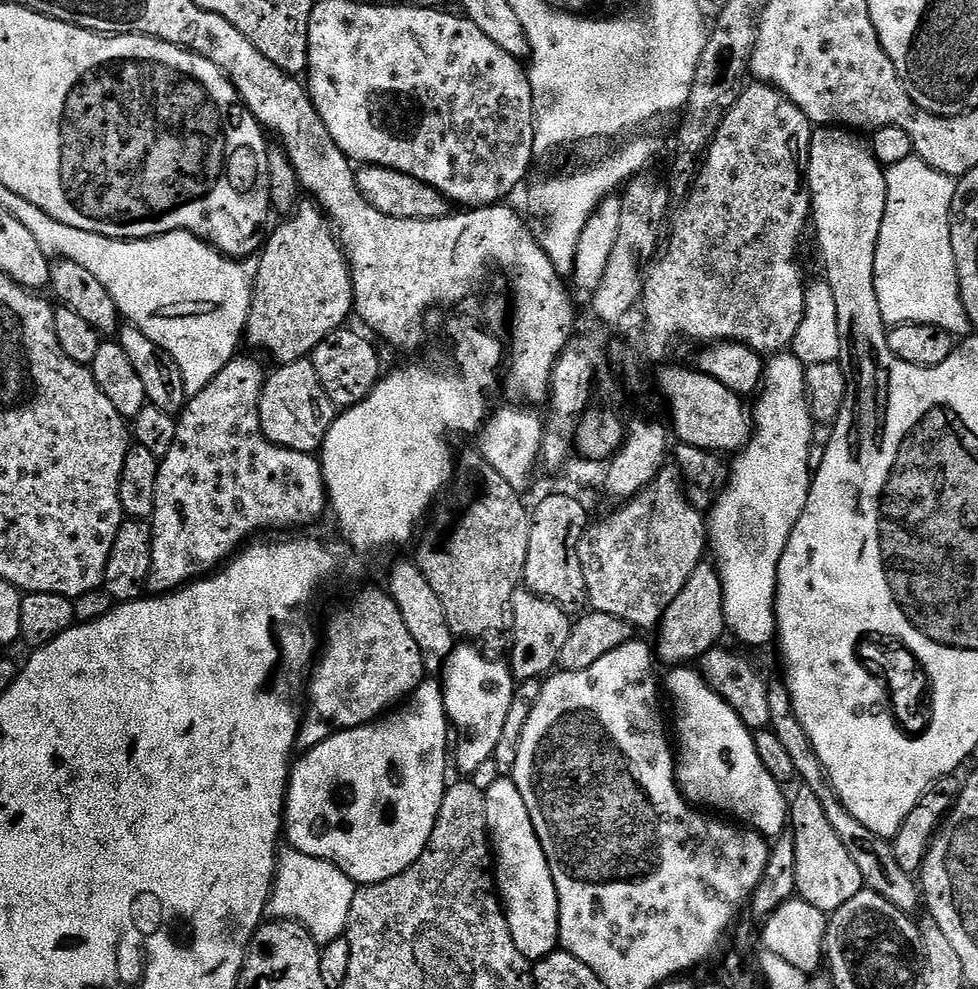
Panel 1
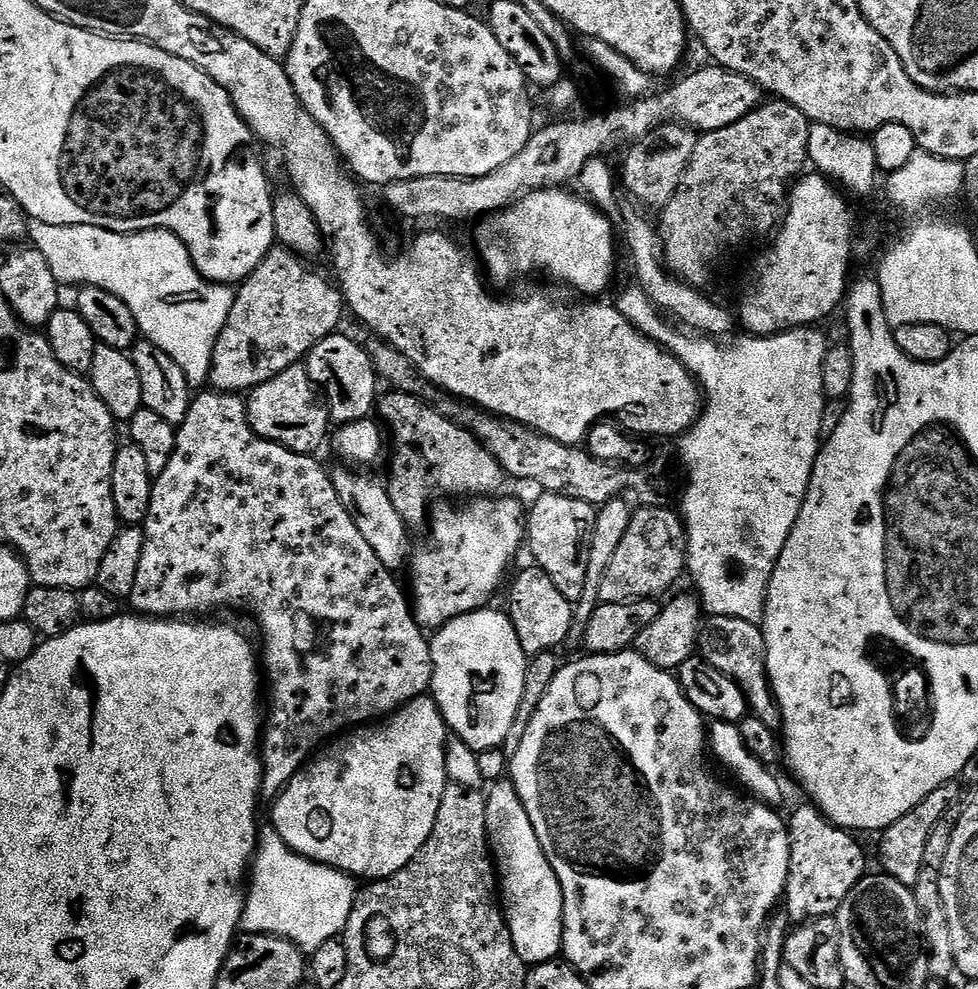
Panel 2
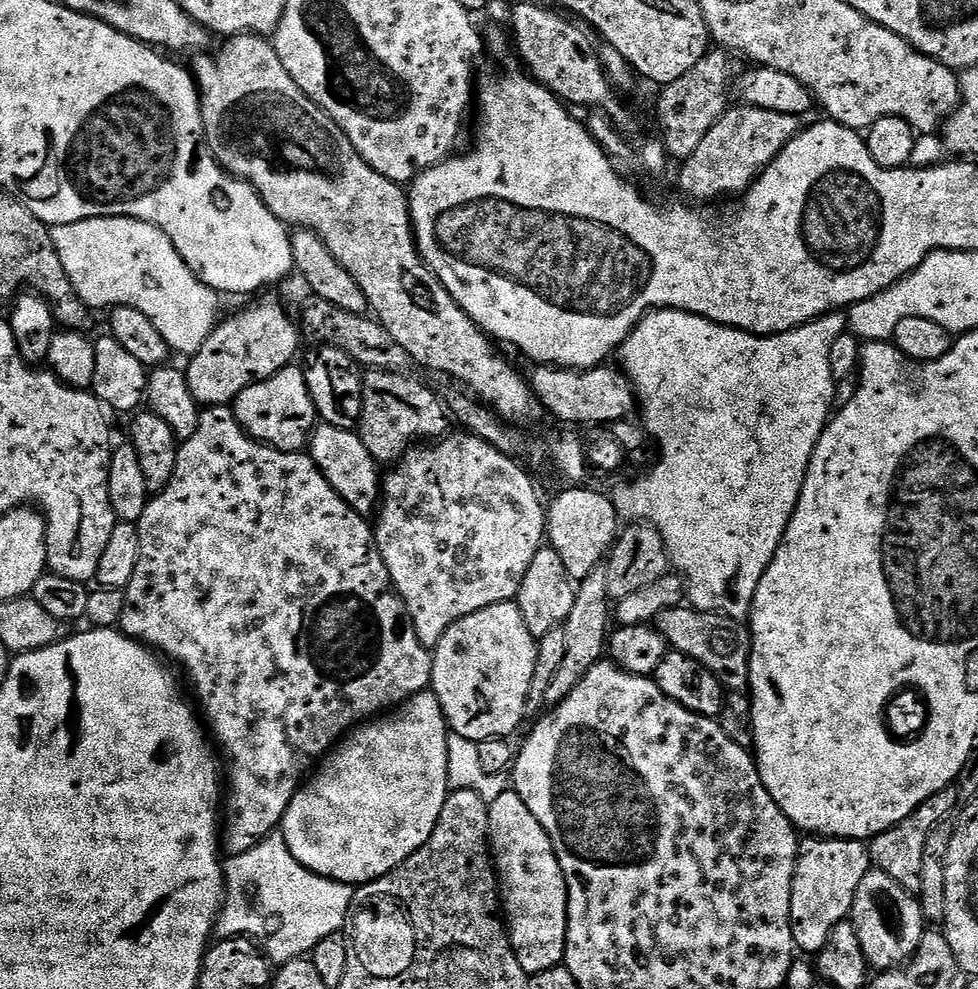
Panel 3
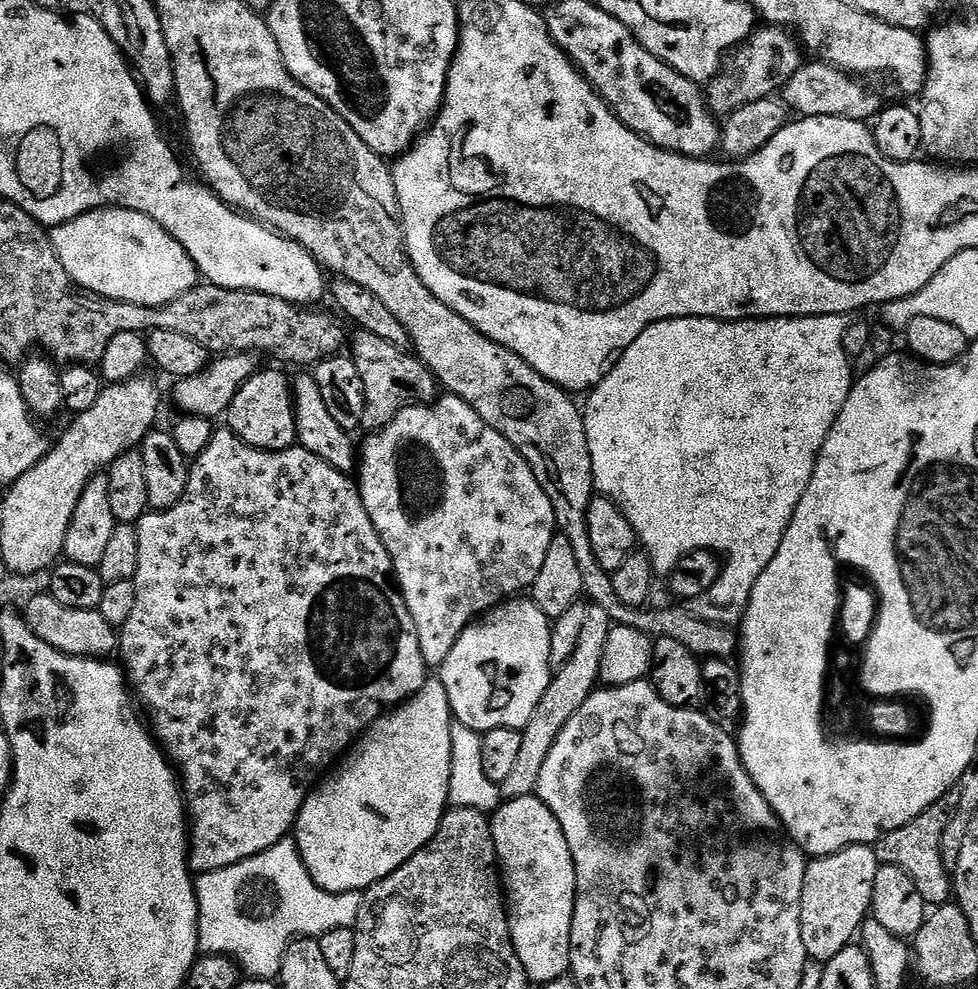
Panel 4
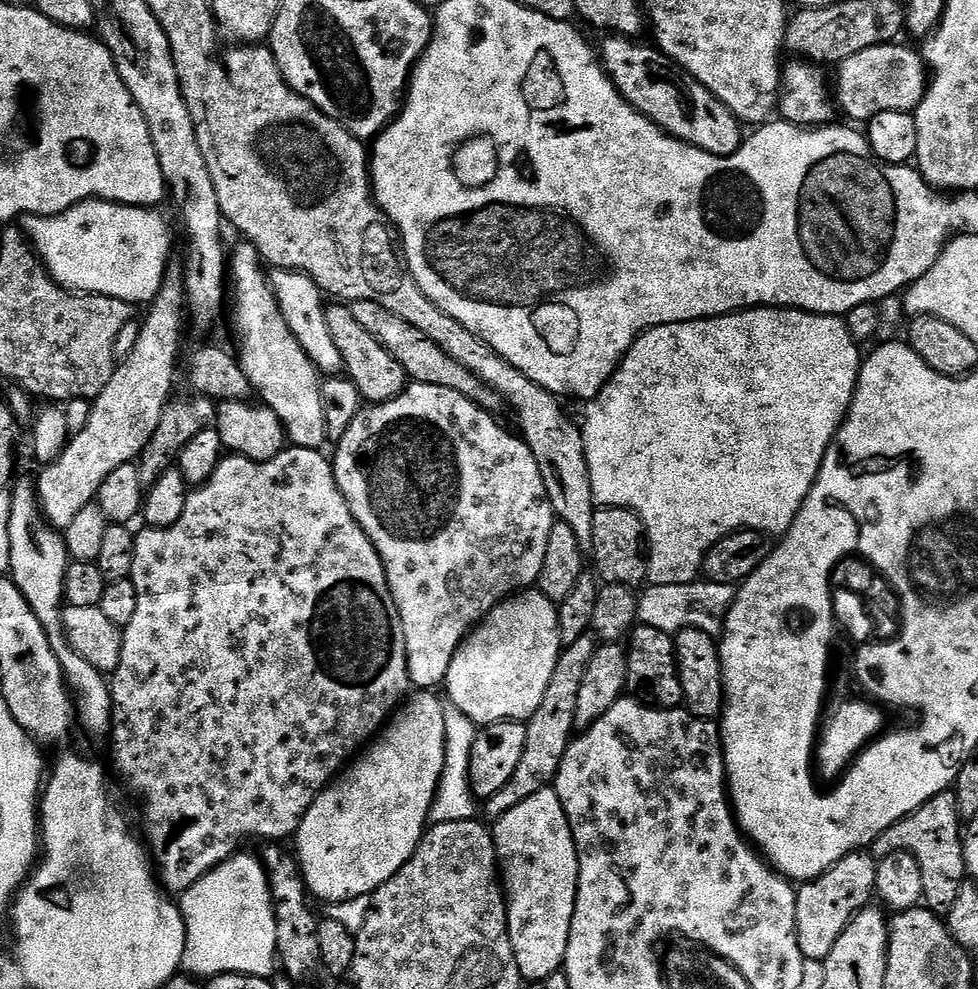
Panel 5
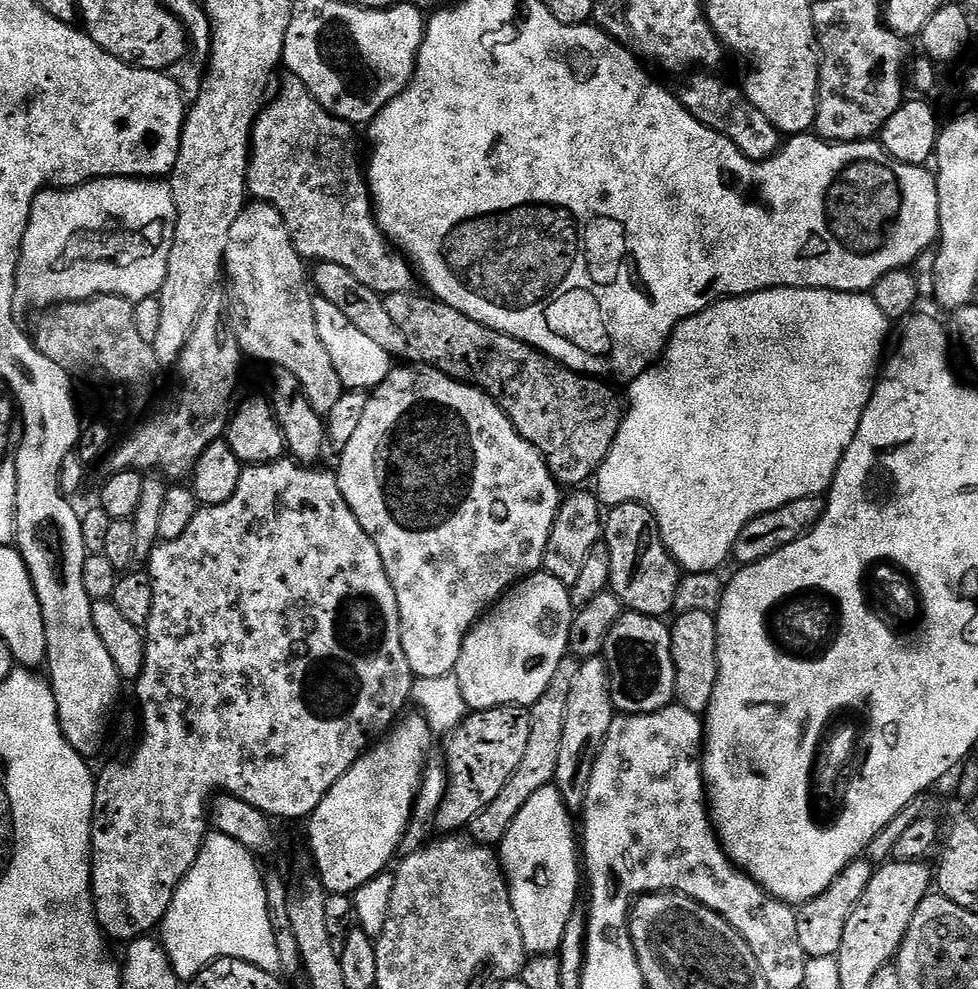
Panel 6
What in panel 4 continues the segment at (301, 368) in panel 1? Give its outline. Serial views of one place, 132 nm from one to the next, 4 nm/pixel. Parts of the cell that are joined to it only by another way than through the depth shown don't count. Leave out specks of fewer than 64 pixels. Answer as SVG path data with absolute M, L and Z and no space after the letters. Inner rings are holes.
M257 371L255 377L247 380L234 394L234 402L230 402L227 415L232 416L231 431L247 444L256 436L256 448L273 452L284 452L297 443L296 409L290 406L290 384L284 381L280 372Z

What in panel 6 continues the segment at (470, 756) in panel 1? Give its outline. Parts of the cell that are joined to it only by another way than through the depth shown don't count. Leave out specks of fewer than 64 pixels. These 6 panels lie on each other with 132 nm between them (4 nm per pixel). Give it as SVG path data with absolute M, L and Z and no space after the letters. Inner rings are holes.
M543 570L525 576L523 580L512 585L483 616L477 620L476 624L468 631L468 637L462 642L462 650L458 654L455 675L458 678L458 686L462 686L462 698L468 704L469 709L483 710L486 708L506 708L509 706L531 706L546 694L546 686L550 686L550 678L554 678L554 670L558 670L558 662L562 662L564 657L569 655L568 639L570 638L570 626L574 609L572 606L572 594L569 585L558 582L548 572Z

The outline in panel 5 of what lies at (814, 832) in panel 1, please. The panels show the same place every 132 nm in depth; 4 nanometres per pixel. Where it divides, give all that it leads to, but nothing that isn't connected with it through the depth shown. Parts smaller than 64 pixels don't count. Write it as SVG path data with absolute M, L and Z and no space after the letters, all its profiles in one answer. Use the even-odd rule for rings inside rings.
M867 851L852 852L844 856L830 870L826 870L818 878L801 883L796 888L796 933L798 946L802 950L805 960L823 960L828 957L830 950L834 950L834 942L842 938L842 930L846 930L857 914L869 907L876 890L877 857Z

